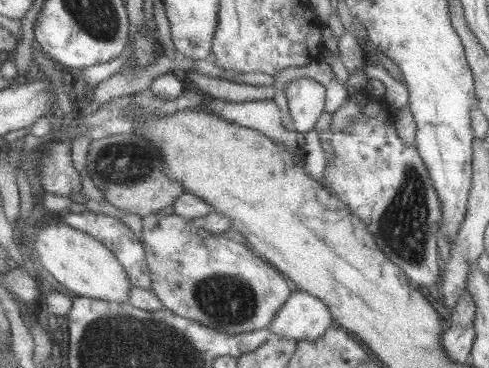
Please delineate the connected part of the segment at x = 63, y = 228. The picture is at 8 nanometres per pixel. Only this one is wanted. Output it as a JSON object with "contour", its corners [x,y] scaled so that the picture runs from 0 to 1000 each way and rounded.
{"contour":[[[117,592],[80,617],[72,677],[84,720],[141,791],[166,807],[266,826],[264,796],[274,780],[264,766],[260,736],[237,690],[192,641]]]}

